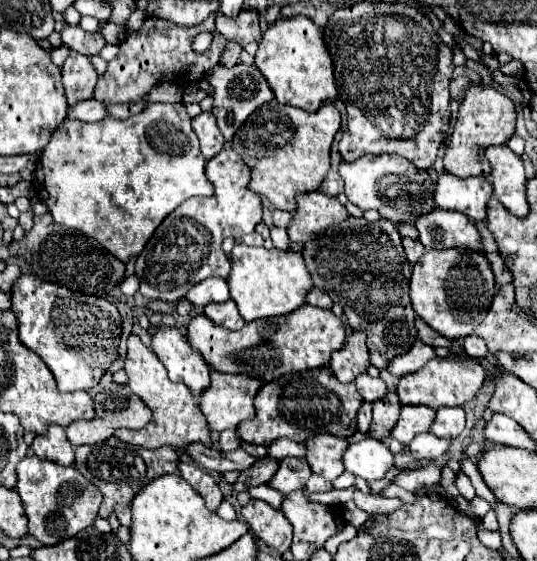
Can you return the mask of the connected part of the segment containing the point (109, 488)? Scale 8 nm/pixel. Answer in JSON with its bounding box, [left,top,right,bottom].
[75,436,179,520]

